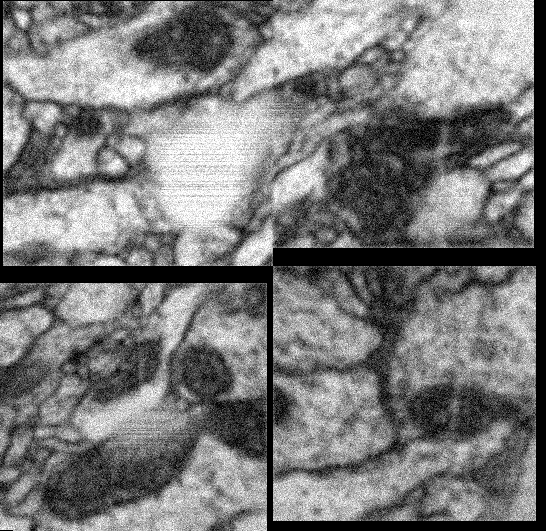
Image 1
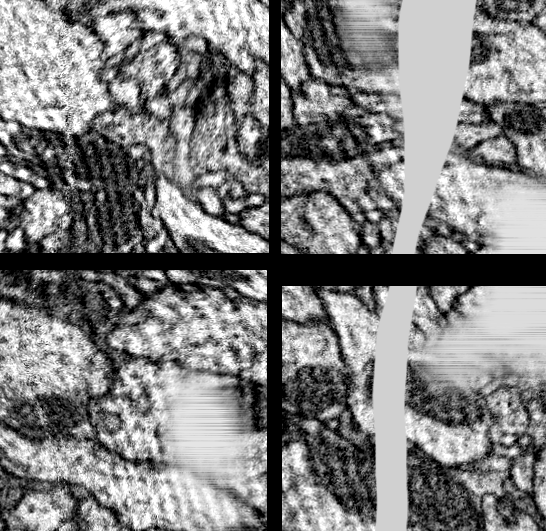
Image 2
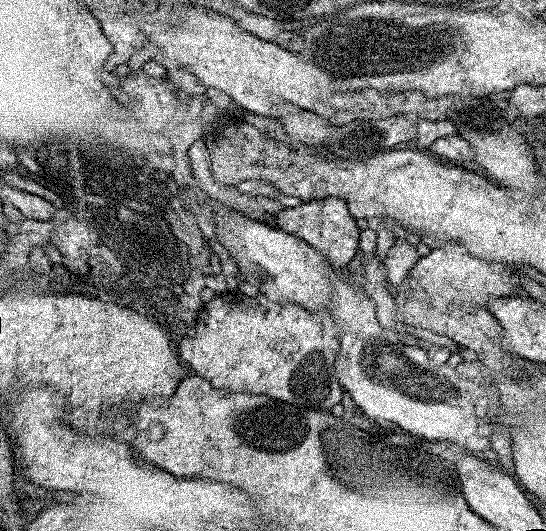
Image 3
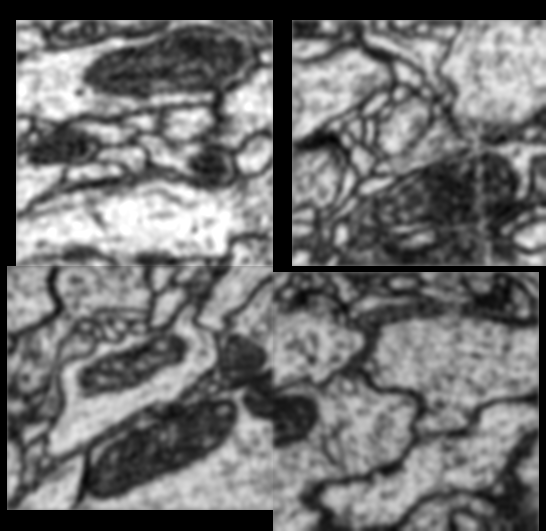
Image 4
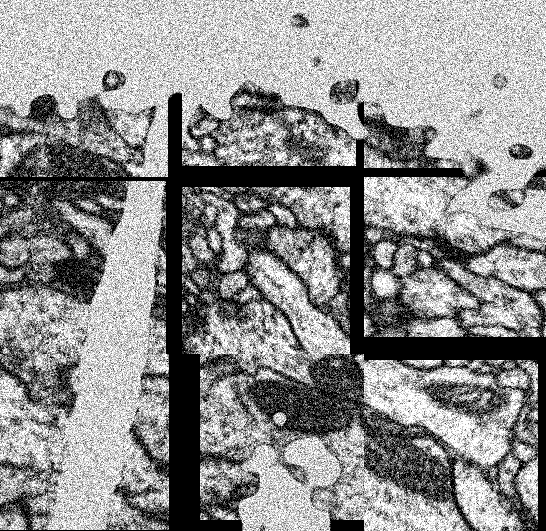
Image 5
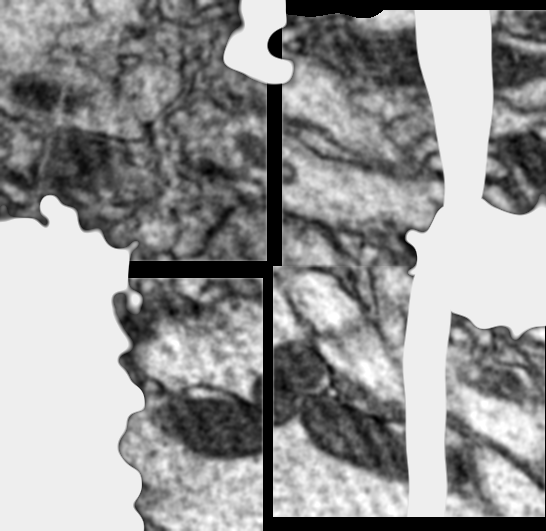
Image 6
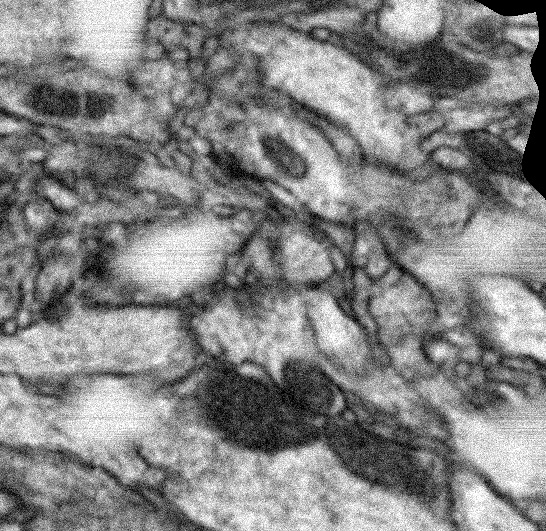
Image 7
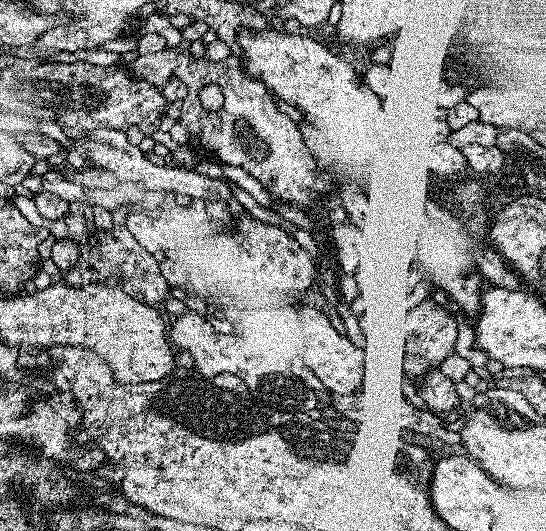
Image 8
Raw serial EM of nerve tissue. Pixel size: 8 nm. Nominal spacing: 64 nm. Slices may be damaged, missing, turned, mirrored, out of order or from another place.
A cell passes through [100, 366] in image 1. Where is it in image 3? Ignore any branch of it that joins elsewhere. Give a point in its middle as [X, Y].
[438, 355]

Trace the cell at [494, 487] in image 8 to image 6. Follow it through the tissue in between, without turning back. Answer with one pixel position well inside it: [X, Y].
[511, 494]

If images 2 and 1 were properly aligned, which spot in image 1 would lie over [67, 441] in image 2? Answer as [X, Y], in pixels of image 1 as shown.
[435, 436]

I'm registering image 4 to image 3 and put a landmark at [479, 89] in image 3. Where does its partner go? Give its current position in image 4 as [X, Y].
[72, 120]

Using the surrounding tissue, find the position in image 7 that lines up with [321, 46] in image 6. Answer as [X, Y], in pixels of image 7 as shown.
[351, 39]

